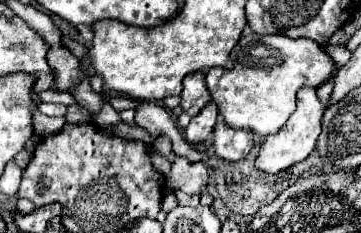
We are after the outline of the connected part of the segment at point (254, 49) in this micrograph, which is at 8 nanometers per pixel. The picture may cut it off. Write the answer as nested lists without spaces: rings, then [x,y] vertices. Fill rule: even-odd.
[[[243,34],[231,52],[231,60],[235,62],[233,70],[222,68],[218,72],[213,67],[207,72],[205,82],[211,92],[211,102],[217,104],[219,114],[229,126],[251,130],[263,138],[277,134],[293,114],[295,92],[301,86],[317,88],[335,70],[335,64],[317,42],[309,38],[293,40],[283,34]]]

